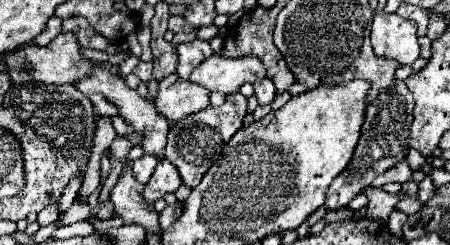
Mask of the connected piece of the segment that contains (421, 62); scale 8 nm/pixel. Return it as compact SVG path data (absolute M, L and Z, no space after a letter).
M417 59L417 63L415 63L415 65L401 65L401 67L399 67L399 71L395 73L395 77L397 77L397 79L401 79L401 81L405 81L409 75L419 73L425 65L427 65L427 59Z

